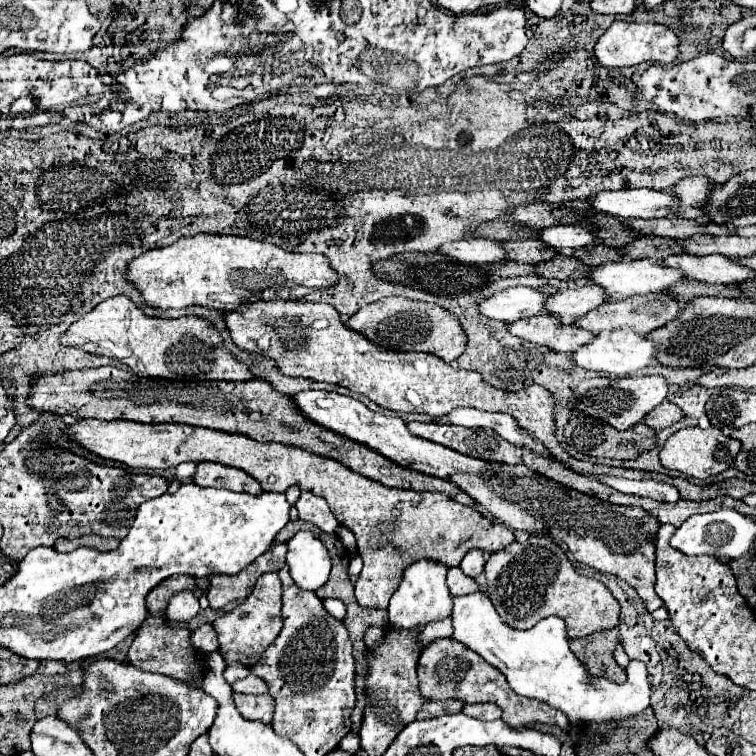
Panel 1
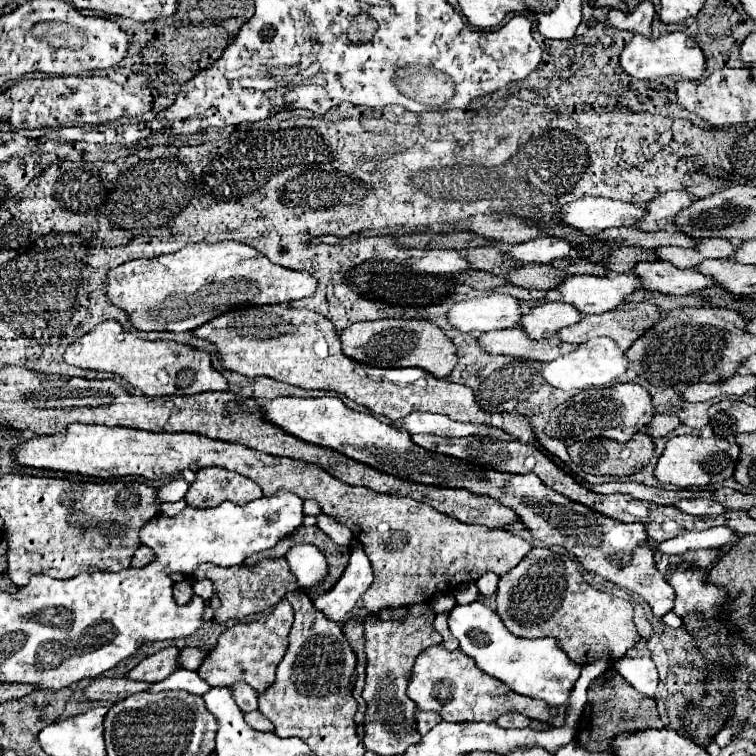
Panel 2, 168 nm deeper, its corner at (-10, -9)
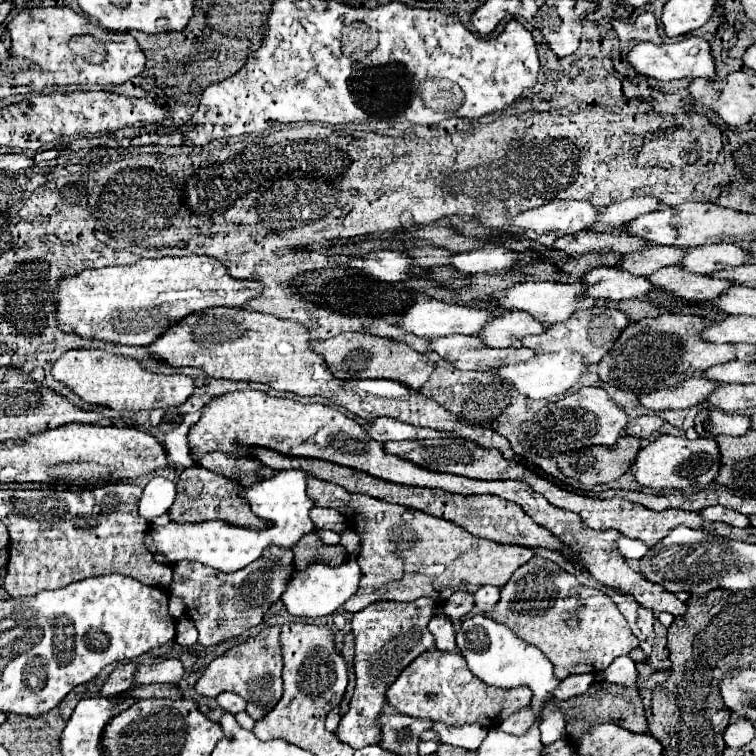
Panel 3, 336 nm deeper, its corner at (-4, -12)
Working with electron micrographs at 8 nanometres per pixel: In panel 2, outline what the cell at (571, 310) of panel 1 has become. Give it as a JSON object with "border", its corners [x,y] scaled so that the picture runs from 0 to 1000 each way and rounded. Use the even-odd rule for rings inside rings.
{"border":[[[720,398],[712,406],[701,409],[688,422],[688,433],[704,446],[704,448],[725,448],[735,446],[741,435],[762,430],[772,417],[762,414],[757,403],[746,398]]]}

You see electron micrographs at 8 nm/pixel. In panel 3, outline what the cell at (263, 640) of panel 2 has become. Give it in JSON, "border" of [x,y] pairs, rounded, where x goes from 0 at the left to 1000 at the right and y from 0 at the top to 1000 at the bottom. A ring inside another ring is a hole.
{"border":[[[370,828],[349,831],[344,841],[307,857],[296,868],[286,870],[267,892],[259,905],[259,915],[270,921],[288,921],[294,915],[317,918],[328,929],[328,944],[336,952],[347,952],[373,923],[373,857],[370,857]]]}

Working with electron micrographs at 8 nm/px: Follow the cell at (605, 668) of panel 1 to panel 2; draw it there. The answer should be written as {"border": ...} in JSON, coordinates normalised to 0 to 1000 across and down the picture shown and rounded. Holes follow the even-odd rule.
{"border":[[[802,888],[780,903],[778,930],[765,956],[765,983],[767,988],[786,996],[810,996],[810,980],[823,970],[844,970],[852,964],[876,964],[878,956],[868,940],[865,925],[844,917],[833,903],[825,901],[815,888]]]}

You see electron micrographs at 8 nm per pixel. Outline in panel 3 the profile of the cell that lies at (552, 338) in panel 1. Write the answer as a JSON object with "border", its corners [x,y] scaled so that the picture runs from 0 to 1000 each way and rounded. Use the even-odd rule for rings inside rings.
{"border":[[[627,444],[574,447],[566,466],[577,466],[603,489],[648,489],[677,479],[693,479],[706,471],[706,466],[698,460],[646,460]]]}

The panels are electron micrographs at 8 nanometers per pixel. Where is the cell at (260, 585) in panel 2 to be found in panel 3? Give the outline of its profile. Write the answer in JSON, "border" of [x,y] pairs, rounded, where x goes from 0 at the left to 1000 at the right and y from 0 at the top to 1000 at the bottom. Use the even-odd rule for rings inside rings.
{"border":[[[357,722],[349,730],[347,741],[339,741],[331,749],[307,759],[296,759],[254,741],[241,741],[230,749],[225,783],[243,794],[243,812],[249,812],[262,831],[261,848],[269,854],[282,854],[304,844],[315,844],[320,836],[341,828],[357,799],[362,799],[378,780],[378,767],[384,759],[386,728],[373,722]]]}

